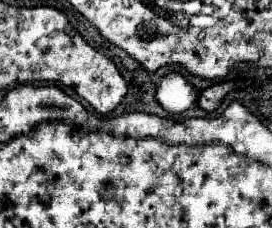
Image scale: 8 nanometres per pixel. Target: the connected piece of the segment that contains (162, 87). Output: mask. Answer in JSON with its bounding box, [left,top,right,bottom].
[157,72,199,114]

